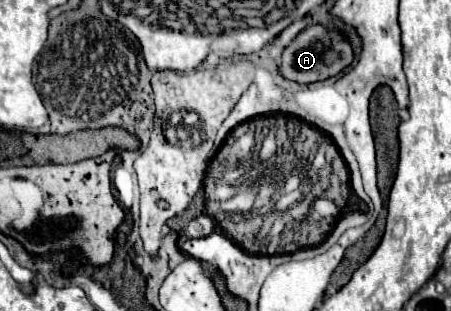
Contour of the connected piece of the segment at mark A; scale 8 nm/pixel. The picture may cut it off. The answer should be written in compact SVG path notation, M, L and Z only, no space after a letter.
M309 26L303 32L299 32L295 36L295 40L283 50L281 56L281 76L287 80L295 80L301 84L309 84L309 82L317 82L317 80L325 80L329 76L337 76L341 74L353 60L353 50L349 46L349 42L343 38L343 34L337 34L337 40L331 42L327 38L327 28L323 26Z

